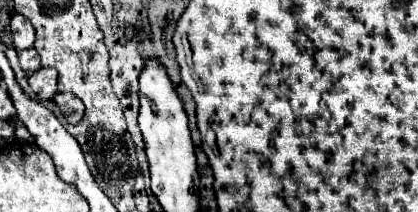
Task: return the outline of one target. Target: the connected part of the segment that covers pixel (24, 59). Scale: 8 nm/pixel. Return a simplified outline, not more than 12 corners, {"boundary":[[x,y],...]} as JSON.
{"boundary":[[34,47],[18,51],[20,67],[26,73],[40,69]]}

